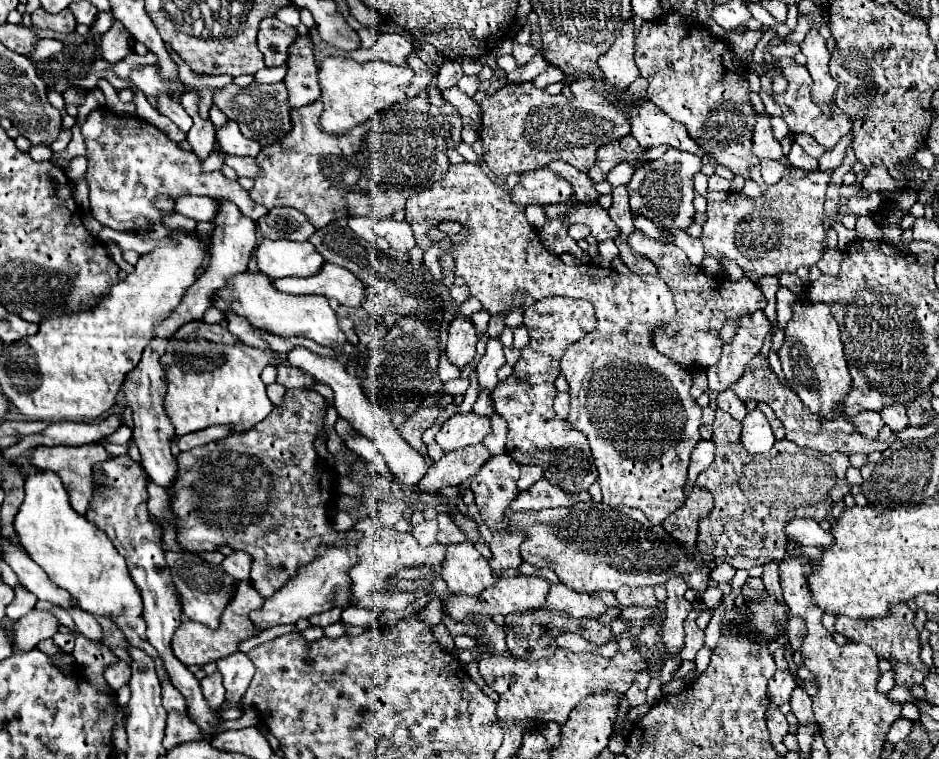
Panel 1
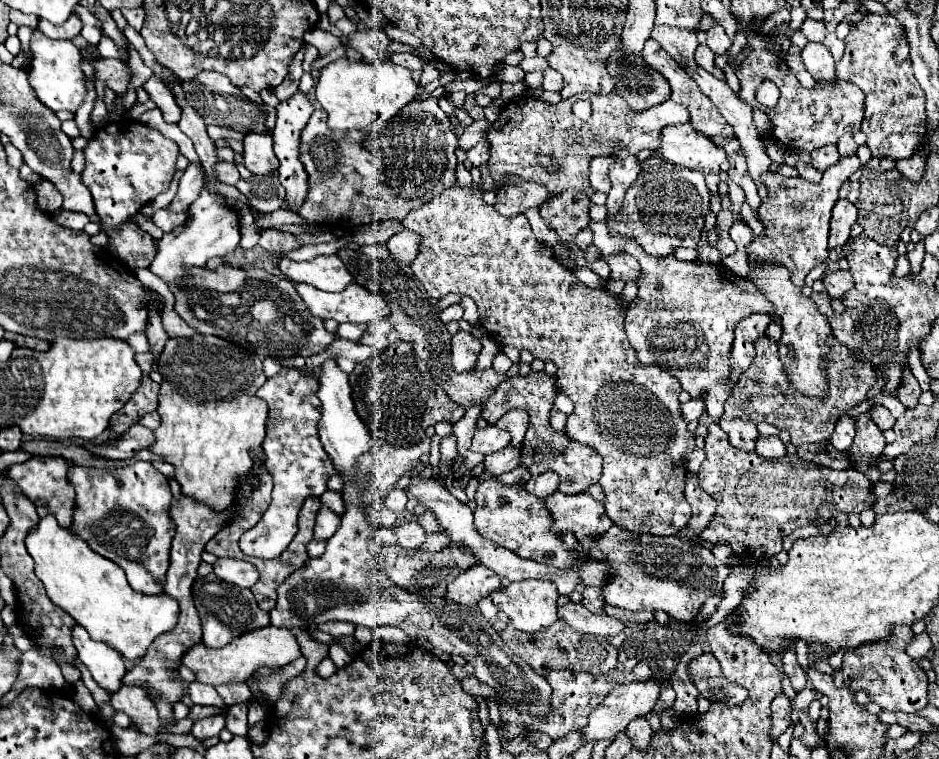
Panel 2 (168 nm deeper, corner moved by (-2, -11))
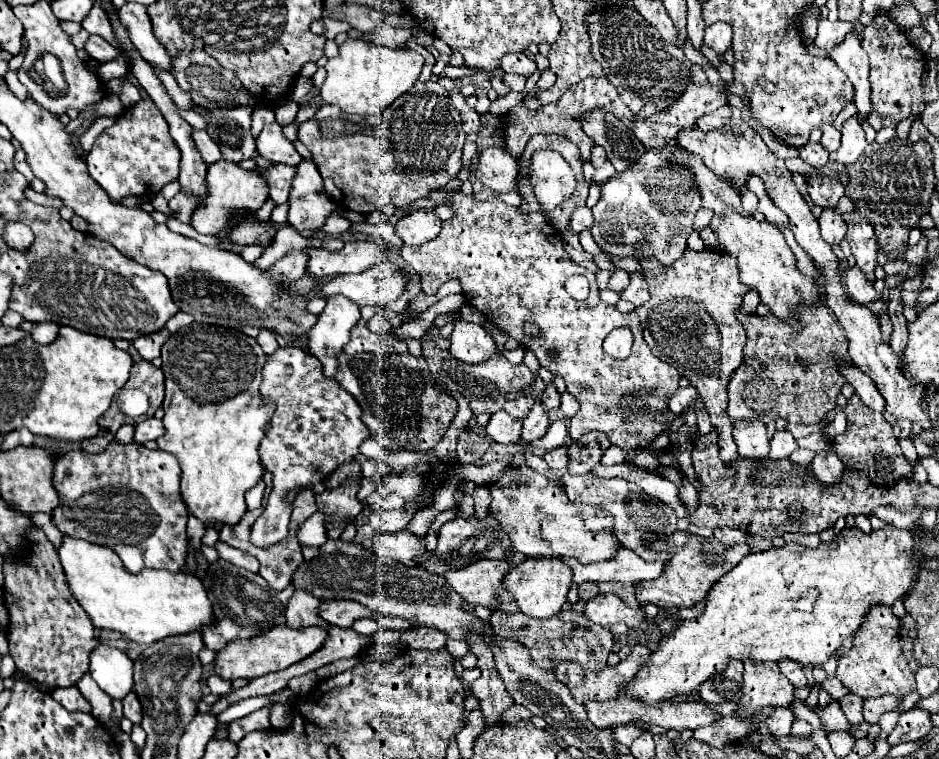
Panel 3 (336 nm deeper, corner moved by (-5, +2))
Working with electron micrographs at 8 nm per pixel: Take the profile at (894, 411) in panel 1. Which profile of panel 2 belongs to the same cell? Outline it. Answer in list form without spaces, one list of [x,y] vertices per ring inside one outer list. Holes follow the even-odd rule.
[[[872,403],[872,405],[870,405],[870,415],[872,415],[872,421],[874,421],[882,431],[892,429],[894,419],[892,419],[892,415],[890,415],[890,411],[888,411],[886,407]]]

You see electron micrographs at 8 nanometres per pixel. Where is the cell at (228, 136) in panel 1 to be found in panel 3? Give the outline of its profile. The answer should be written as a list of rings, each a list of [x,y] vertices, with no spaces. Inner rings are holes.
[[[277,122],[267,124],[261,130],[261,134],[255,138],[255,144],[257,144],[257,154],[263,156],[265,160],[281,162],[281,164],[291,164],[291,166],[297,166],[301,162],[299,152],[283,136],[283,128]]]

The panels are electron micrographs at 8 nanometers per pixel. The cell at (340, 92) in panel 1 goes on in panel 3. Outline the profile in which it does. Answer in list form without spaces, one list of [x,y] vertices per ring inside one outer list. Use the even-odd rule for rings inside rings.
[[[347,38],[339,46],[339,54],[335,58],[329,58],[325,64],[327,78],[321,88],[321,98],[327,104],[339,106],[341,112],[373,116],[385,110],[419,80],[423,64],[425,58],[413,50],[389,50],[367,40]]]

